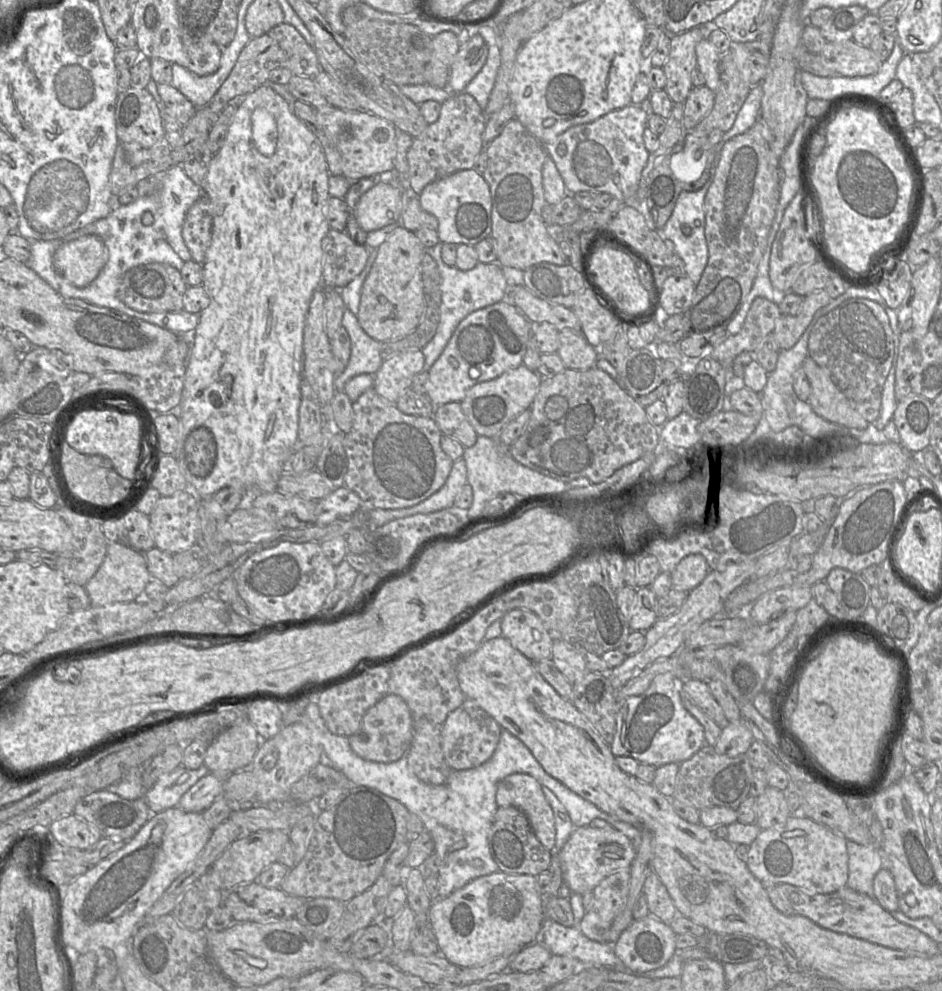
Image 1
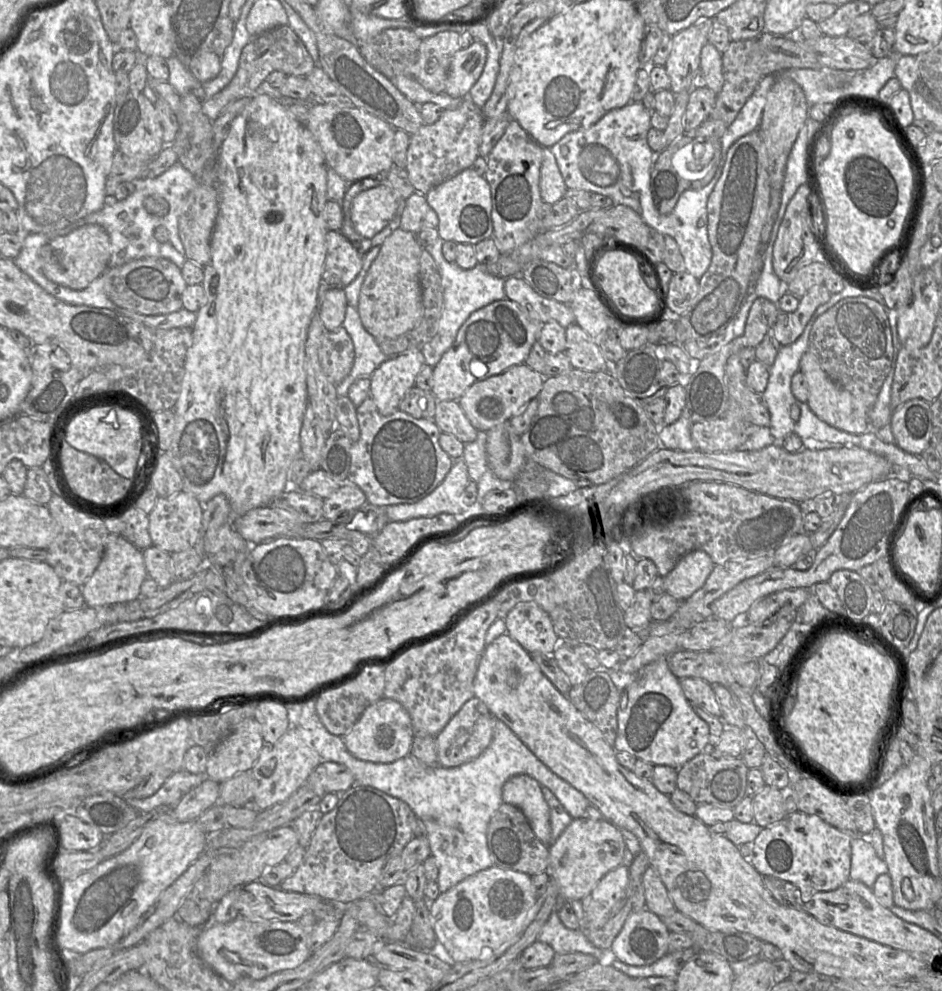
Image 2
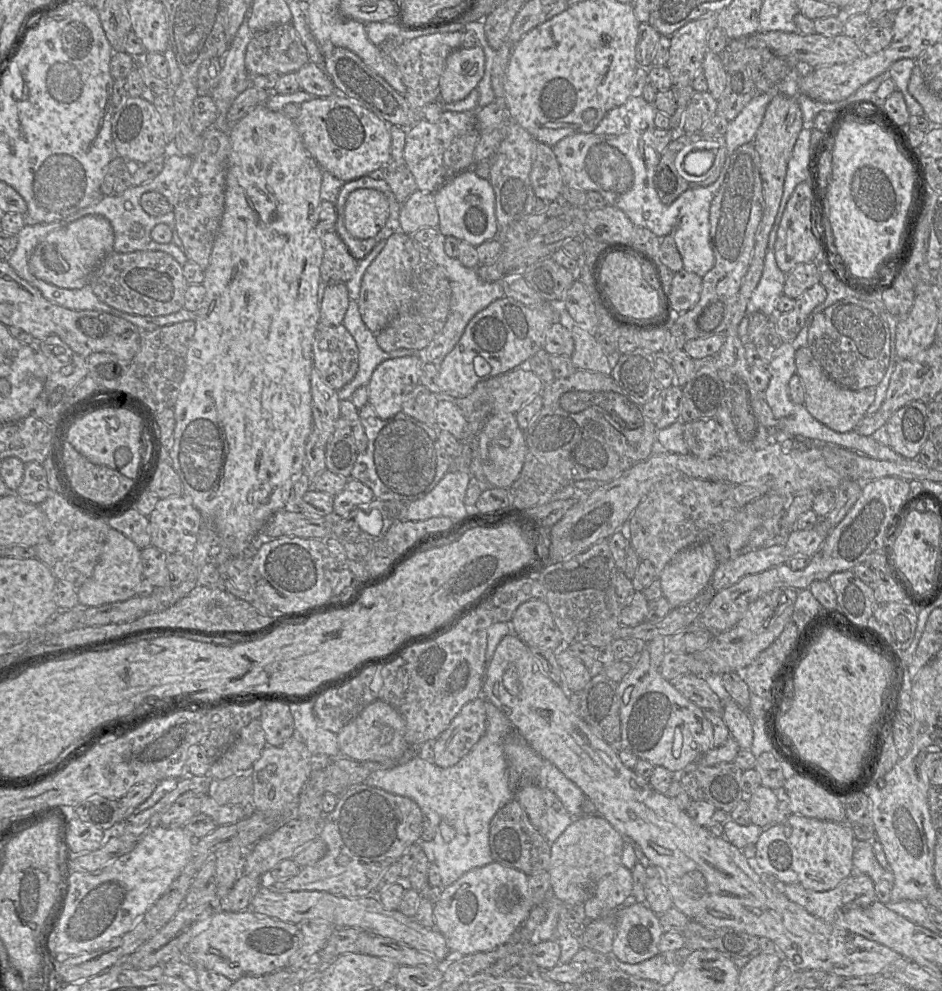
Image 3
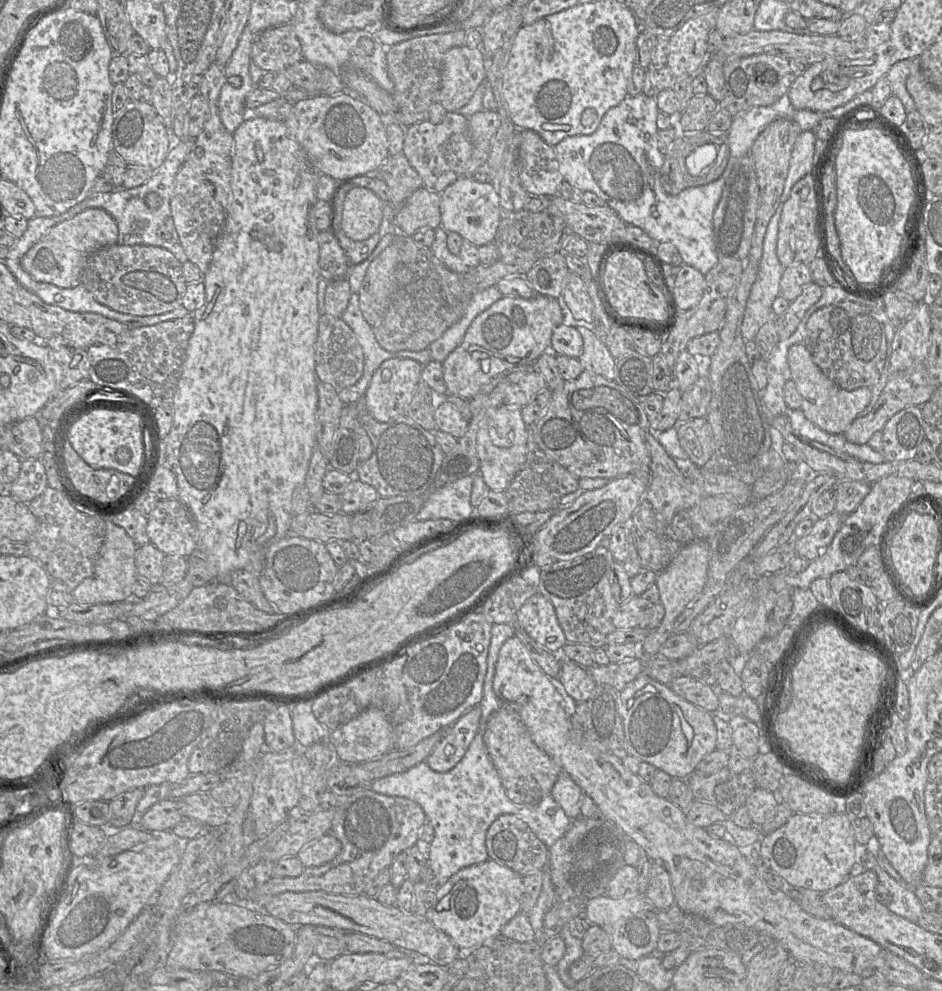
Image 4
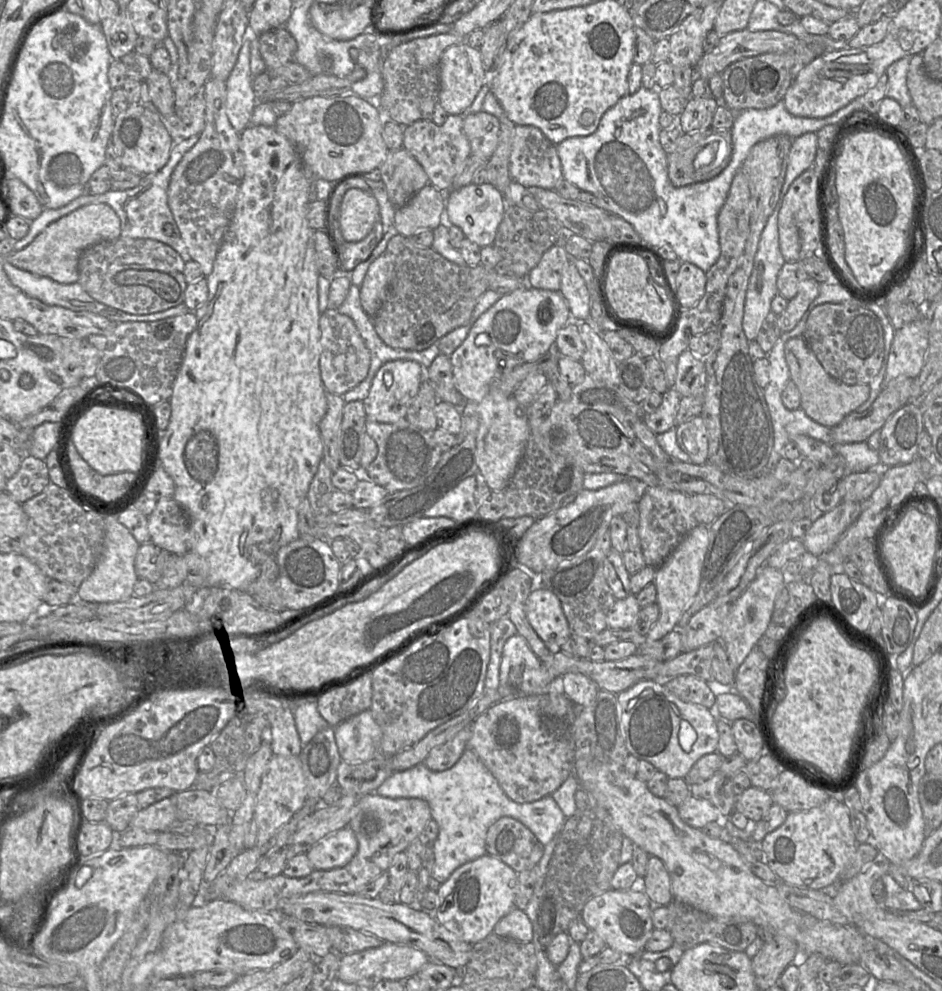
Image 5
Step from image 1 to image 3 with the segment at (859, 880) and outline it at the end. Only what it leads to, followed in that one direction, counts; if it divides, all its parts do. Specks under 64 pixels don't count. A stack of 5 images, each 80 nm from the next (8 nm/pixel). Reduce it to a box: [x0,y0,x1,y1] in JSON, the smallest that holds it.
[852,840,894,885]

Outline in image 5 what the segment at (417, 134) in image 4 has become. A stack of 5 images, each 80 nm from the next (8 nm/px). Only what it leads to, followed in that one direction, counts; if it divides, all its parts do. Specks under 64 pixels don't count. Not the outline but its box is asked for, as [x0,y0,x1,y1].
[403,115,471,192]

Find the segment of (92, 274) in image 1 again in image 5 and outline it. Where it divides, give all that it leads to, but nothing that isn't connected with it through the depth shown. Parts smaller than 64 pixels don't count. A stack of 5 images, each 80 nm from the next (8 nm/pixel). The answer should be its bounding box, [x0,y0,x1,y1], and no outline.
[1,204,120,283]

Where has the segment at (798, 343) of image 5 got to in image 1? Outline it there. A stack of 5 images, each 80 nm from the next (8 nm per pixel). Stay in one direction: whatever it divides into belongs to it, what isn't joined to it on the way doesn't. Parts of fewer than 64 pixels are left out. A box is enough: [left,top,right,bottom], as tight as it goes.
[802,356,869,430]

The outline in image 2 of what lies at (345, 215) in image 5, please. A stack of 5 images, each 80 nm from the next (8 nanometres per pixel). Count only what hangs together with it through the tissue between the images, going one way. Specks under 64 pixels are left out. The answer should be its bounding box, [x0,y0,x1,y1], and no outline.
[350,183,399,238]

